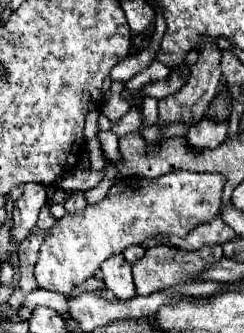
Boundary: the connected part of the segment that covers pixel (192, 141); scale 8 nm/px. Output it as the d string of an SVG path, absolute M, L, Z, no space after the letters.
M204 118L204 122L200 122L200 126L192 126L192 130L188 130L186 146L192 152L214 150L224 142L226 132L228 132L228 122L218 124L210 118Z

